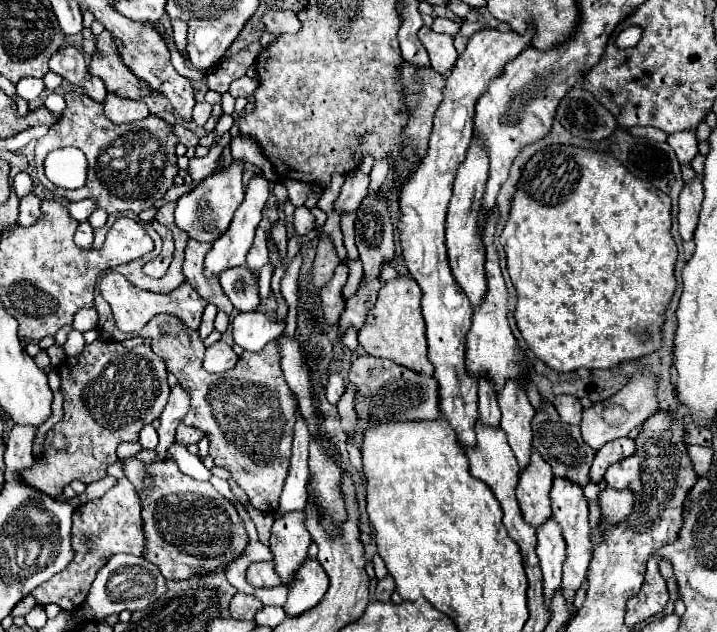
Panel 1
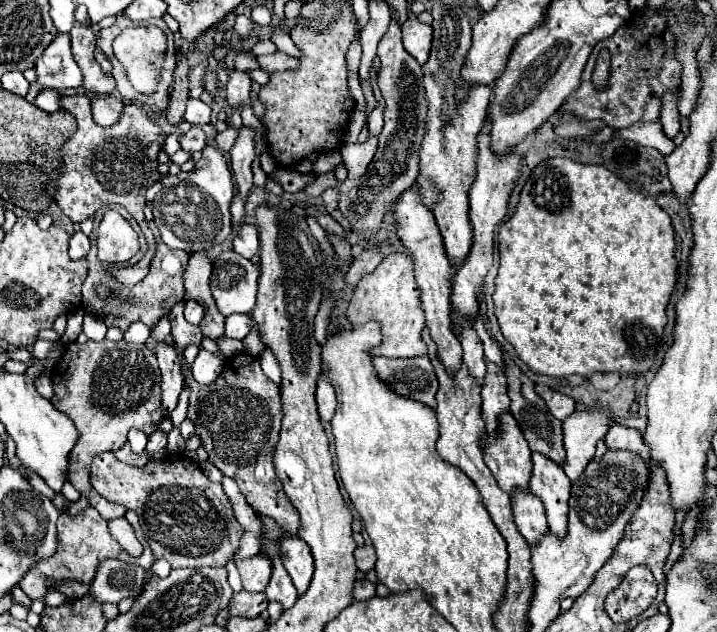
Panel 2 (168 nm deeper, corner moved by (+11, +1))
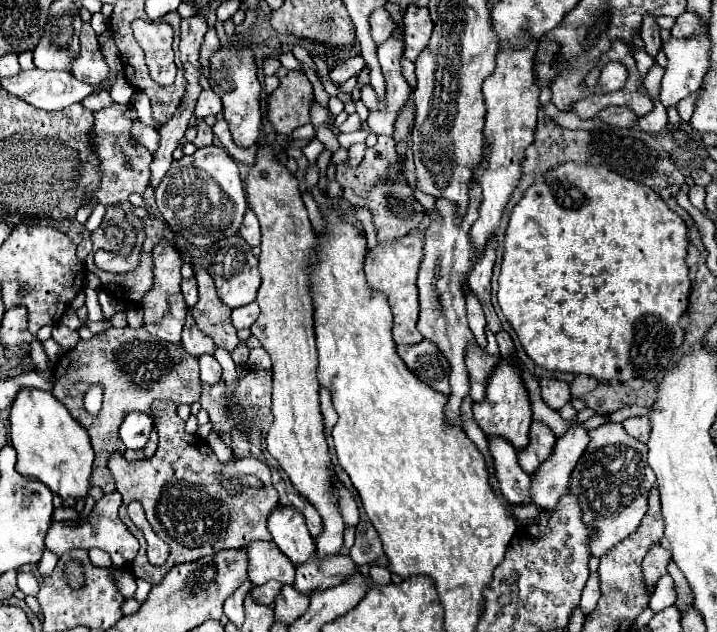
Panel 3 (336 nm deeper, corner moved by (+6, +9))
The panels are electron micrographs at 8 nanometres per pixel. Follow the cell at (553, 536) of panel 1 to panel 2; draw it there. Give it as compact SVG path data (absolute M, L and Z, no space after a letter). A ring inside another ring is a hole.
M516 491L512 495L512 513L514 523L518 525L520 535L526 539L528 547L534 547L540 543L540 539L546 535L546 515L544 505L534 497L530 491Z

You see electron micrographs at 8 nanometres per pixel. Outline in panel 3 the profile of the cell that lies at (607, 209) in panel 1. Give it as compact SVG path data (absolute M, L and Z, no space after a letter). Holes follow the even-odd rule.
M563 163L547 171L539 181L535 181L523 195L523 199L513 207L509 227L505 233L505 255L501 263L499 275L499 305L507 321L513 325L525 353L539 365L549 371L567 371L573 375L589 375L597 381L629 381L629 379L643 379L651 381L661 377L673 363L675 351L681 347L685 339L685 331L679 327L679 319L687 309L687 295L691 289L689 267L685 263L687 257L687 225L685 221L673 213L665 201L653 189L625 179L601 165L575 165Z

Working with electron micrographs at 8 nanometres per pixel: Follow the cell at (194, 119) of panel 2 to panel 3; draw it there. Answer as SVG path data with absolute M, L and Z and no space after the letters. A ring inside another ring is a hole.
M213 89L201 91L195 103L195 117L207 117L207 115L219 115L221 113L221 99L213 93Z

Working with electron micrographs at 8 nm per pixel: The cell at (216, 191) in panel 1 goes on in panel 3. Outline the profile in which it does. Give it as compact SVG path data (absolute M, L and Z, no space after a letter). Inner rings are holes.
M215 145L197 149L193 155L183 155L179 161L173 161L171 169L167 171L167 175L163 177L161 185L155 191L155 201L157 201L161 215L165 217L167 225L173 229L173 233L191 245L211 245L211 243L219 241L221 237L235 235L239 231L243 215L247 211L245 189L243 189L243 181L239 177L239 169L237 169L235 161L229 157L229 153L223 147L215 147Z

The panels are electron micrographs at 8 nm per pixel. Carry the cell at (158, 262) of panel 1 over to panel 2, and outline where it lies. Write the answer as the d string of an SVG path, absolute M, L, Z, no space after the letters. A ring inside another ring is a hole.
M66 95L60 101L60 109L64 113L74 115L78 129L76 133L66 141L66 145L60 147L60 177L56 183L54 201L62 209L66 217L70 217L74 223L84 221L86 217L94 215L104 205L122 205L140 225L142 233L148 239L148 253L142 261L138 261L132 267L126 267L124 271L112 271L114 277L124 285L136 285L148 275L150 261L156 255L156 241L152 231L148 229L148 223L144 219L144 205L146 205L146 191L162 177L158 171L158 153L162 151L160 137L164 135L160 125L140 107L130 103L124 109L122 119L112 127L100 127L92 119L90 111L90 97L88 95Z

